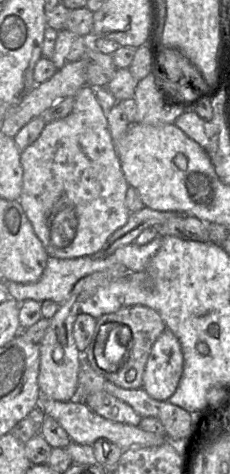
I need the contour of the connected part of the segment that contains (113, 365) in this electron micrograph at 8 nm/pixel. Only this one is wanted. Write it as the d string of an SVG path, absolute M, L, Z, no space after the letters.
M141 305L121 308L97 319L92 341L83 357L98 374L115 385L124 389L141 388L151 348L165 329L160 315L151 308Z

